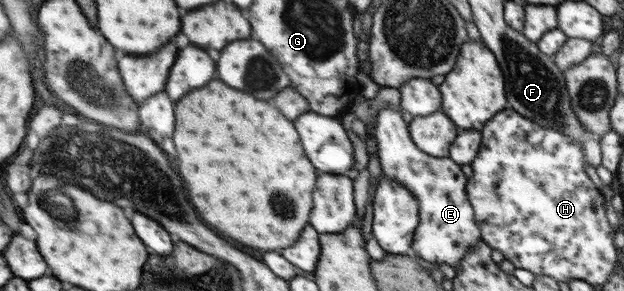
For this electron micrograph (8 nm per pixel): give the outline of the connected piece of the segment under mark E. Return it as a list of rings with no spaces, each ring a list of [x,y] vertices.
[[[380,109],[374,134],[383,174],[406,185],[420,205],[420,224],[416,227],[411,244],[414,255],[426,262],[447,264],[458,270],[460,262],[468,256],[478,241],[482,241],[482,231],[467,199],[467,177],[462,173],[462,164],[449,156],[436,158],[420,150],[411,138],[410,126],[402,119],[402,111]]]

